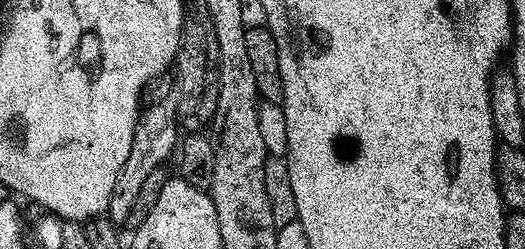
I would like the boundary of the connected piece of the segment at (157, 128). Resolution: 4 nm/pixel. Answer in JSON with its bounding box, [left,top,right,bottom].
[106,96,181,223]

